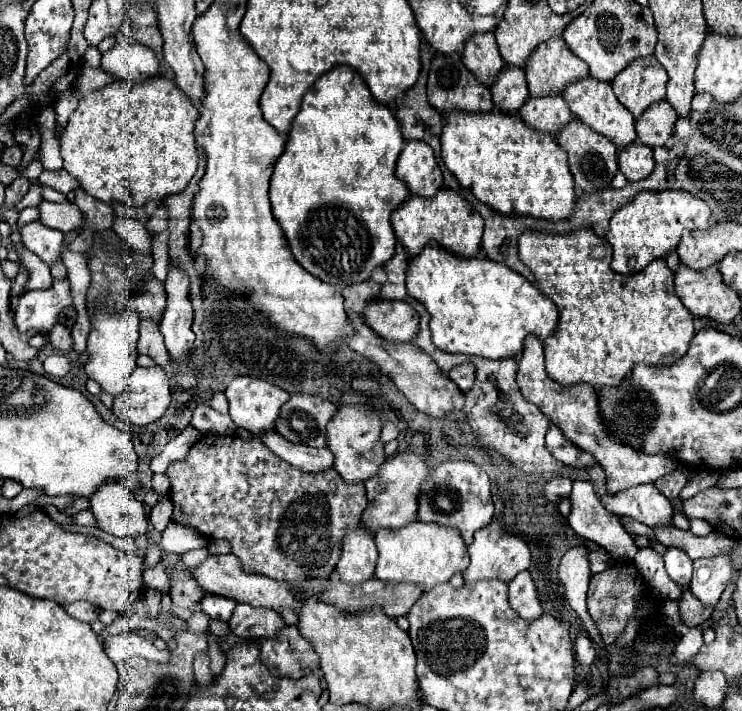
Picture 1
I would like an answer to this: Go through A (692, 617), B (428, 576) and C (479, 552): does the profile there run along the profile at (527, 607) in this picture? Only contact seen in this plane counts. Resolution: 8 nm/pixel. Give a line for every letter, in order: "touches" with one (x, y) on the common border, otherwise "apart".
A: apart
B: apart
C: touches (517, 574)

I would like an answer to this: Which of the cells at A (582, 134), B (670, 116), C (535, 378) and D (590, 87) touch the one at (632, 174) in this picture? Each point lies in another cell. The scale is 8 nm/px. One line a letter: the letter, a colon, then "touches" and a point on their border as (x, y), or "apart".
A: touches (617, 161)
B: touches (644, 144)
C: apart
D: touches (626, 144)

